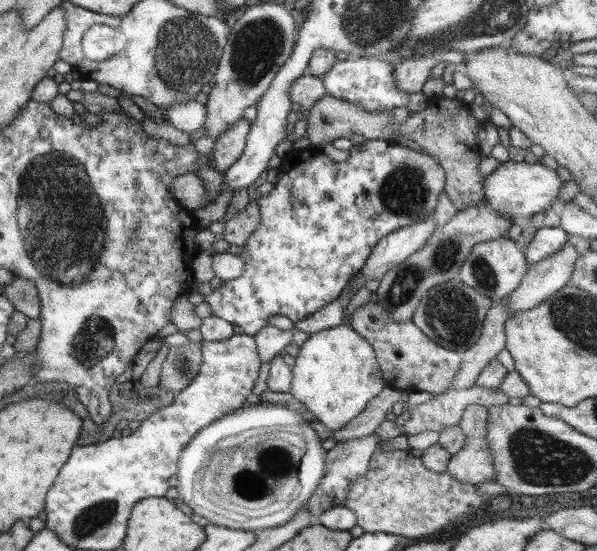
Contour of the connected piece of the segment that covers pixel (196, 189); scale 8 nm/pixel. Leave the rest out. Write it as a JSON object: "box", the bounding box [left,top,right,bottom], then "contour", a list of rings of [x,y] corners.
{"box":[170,173,212,212],"contour":[[[195,173],[176,176],[170,182],[170,193],[178,199],[178,203],[191,212],[204,208],[206,204],[212,203],[212,199],[206,197],[206,189],[200,178]]]}

